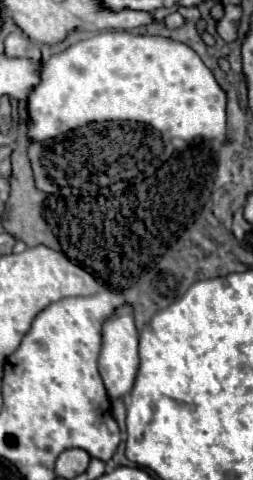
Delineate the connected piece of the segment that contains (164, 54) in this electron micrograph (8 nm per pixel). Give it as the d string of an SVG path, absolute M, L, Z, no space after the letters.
M126 31L98 33L68 47L64 53L52 55L46 63L42 63L42 83L38 83L28 97L28 113L30 141L60 140L70 129L92 121L136 121L148 123L160 133L186 141L196 137L212 139L218 143L228 141L226 93L216 83L214 75L202 63L202 59L192 49L176 41L132 35Z

